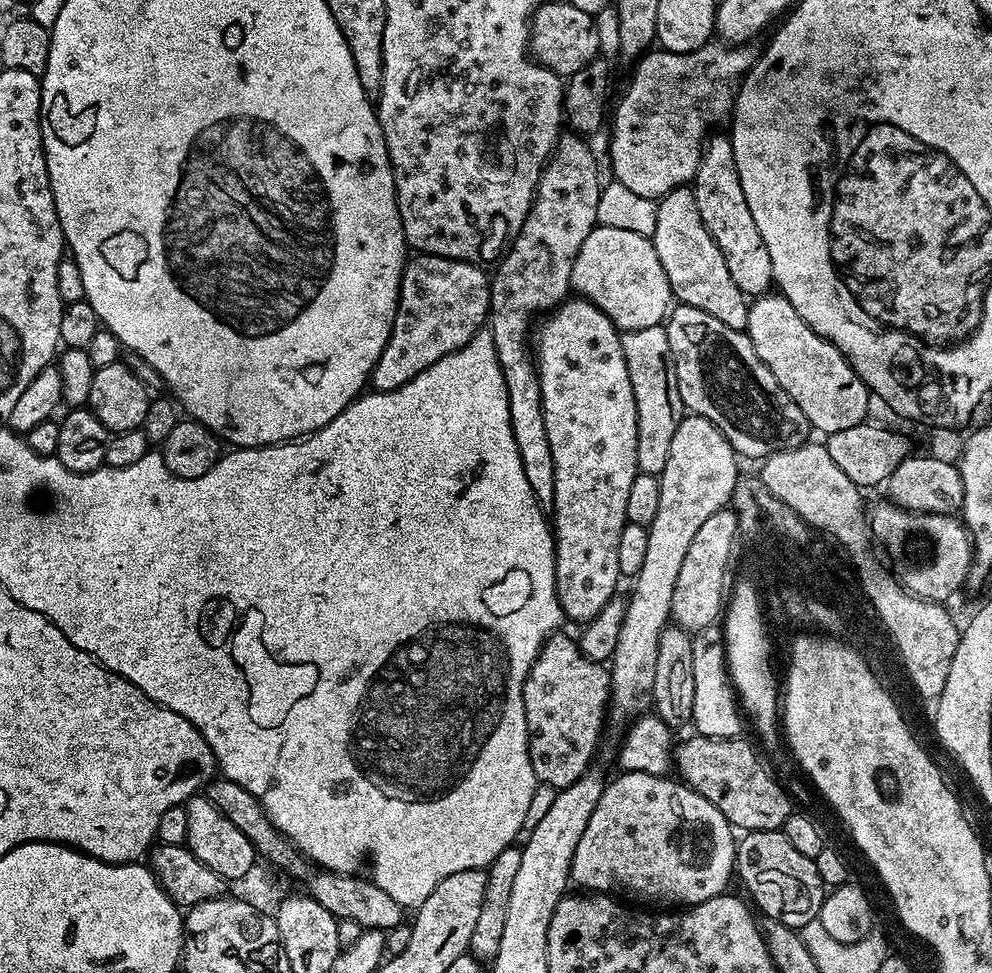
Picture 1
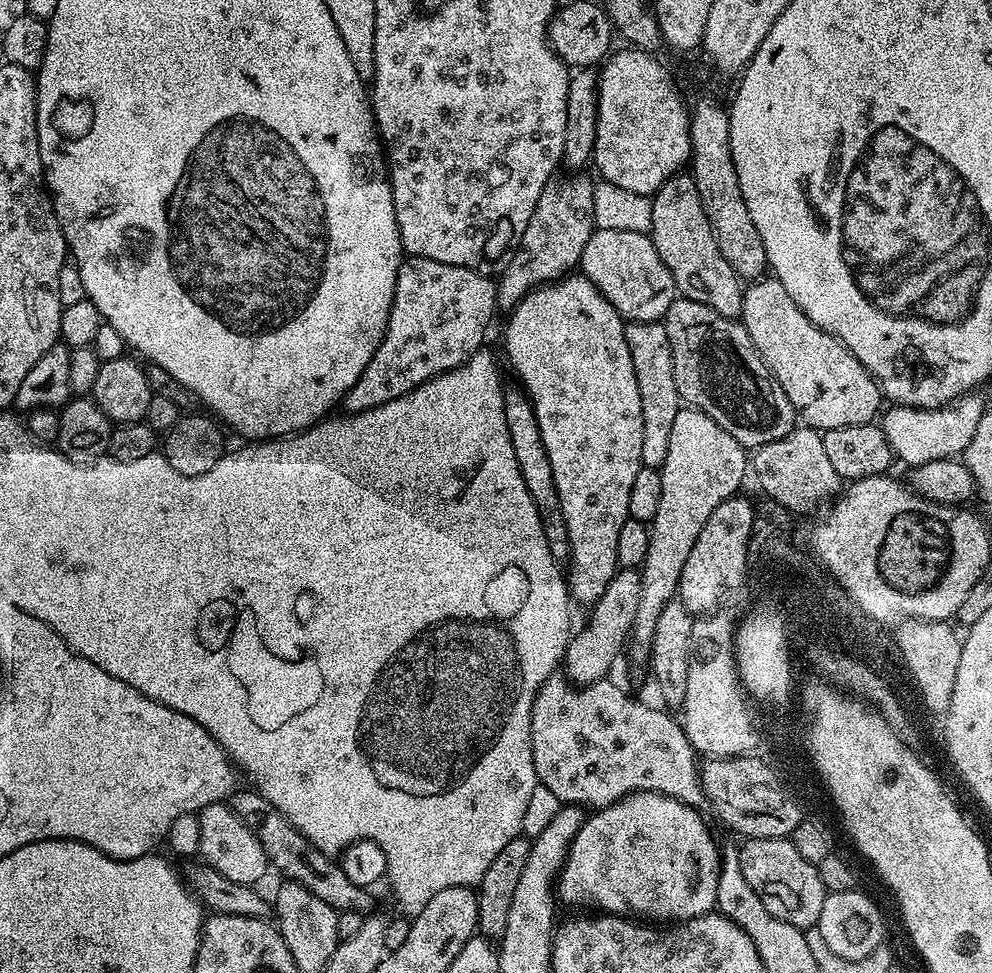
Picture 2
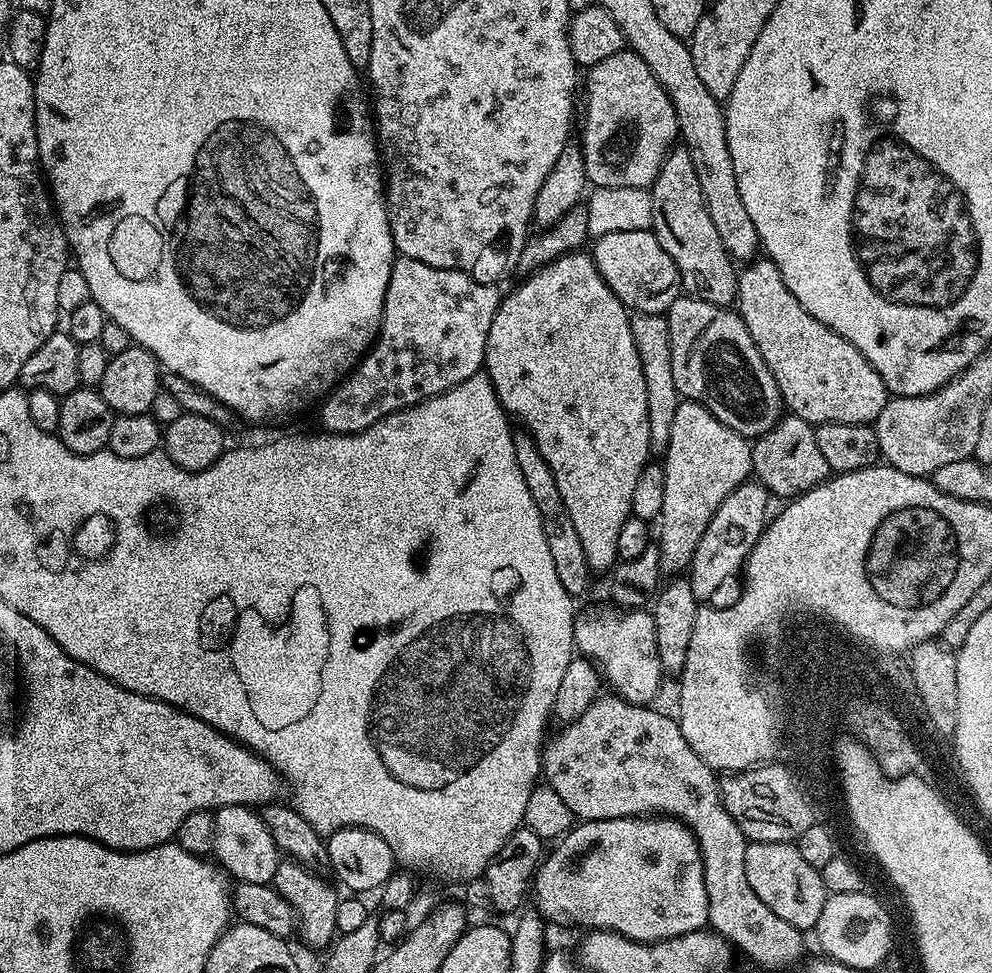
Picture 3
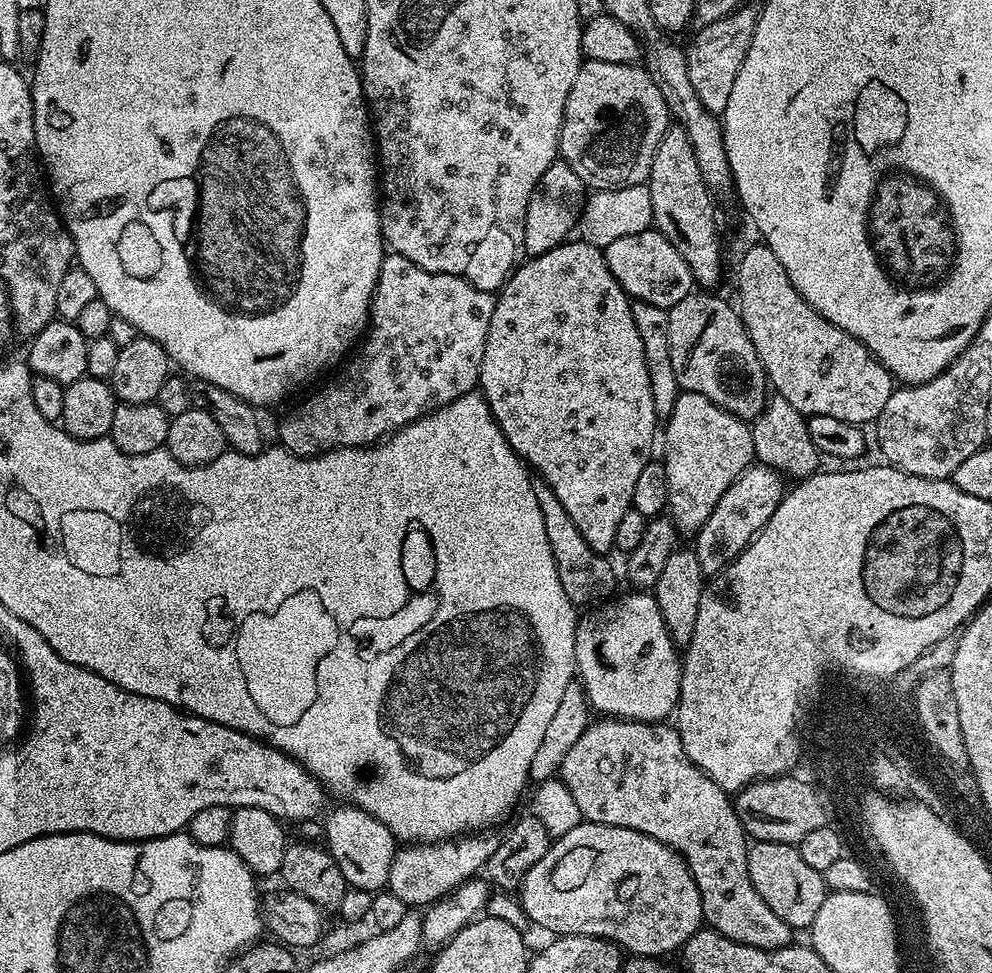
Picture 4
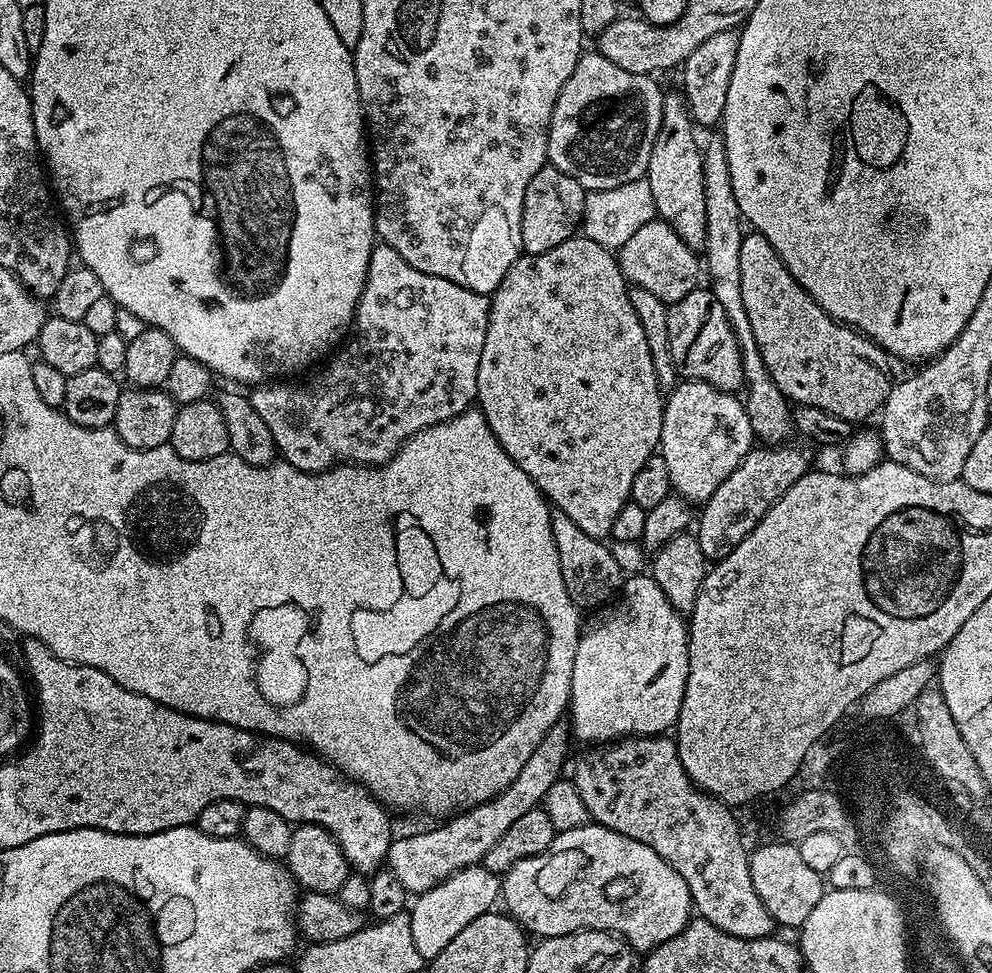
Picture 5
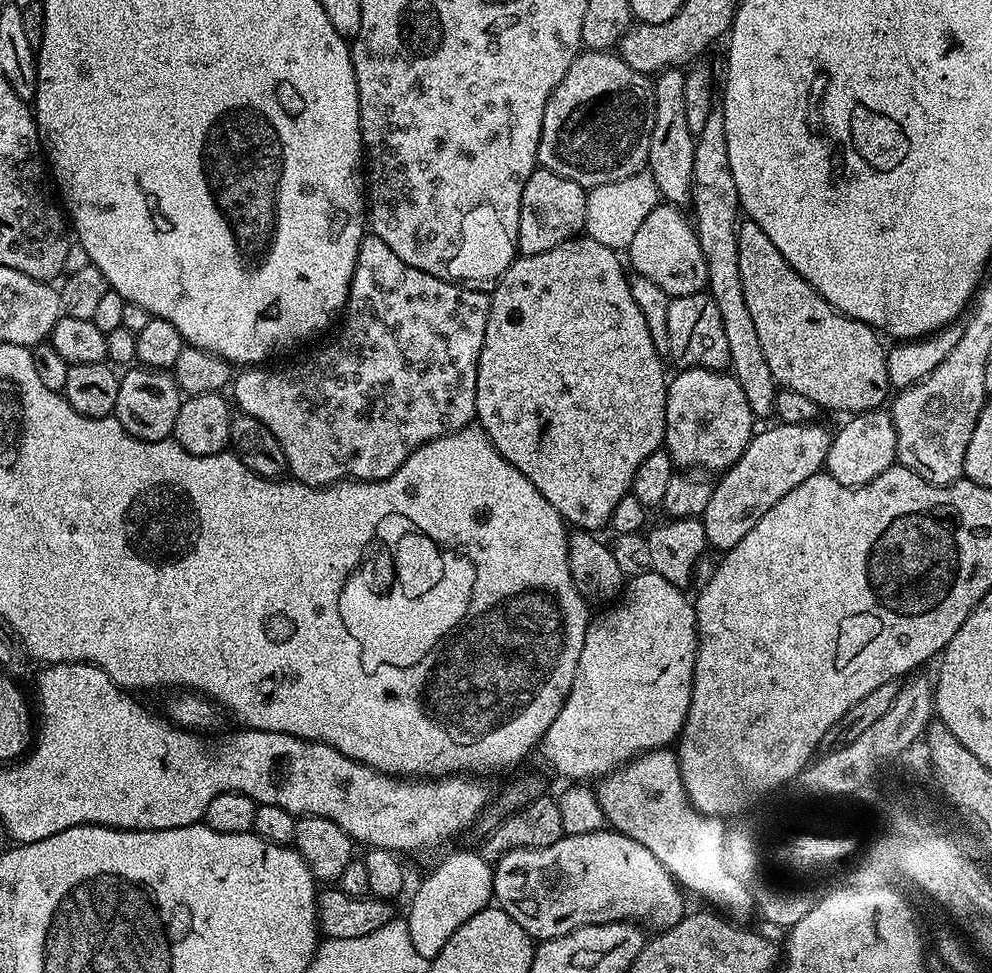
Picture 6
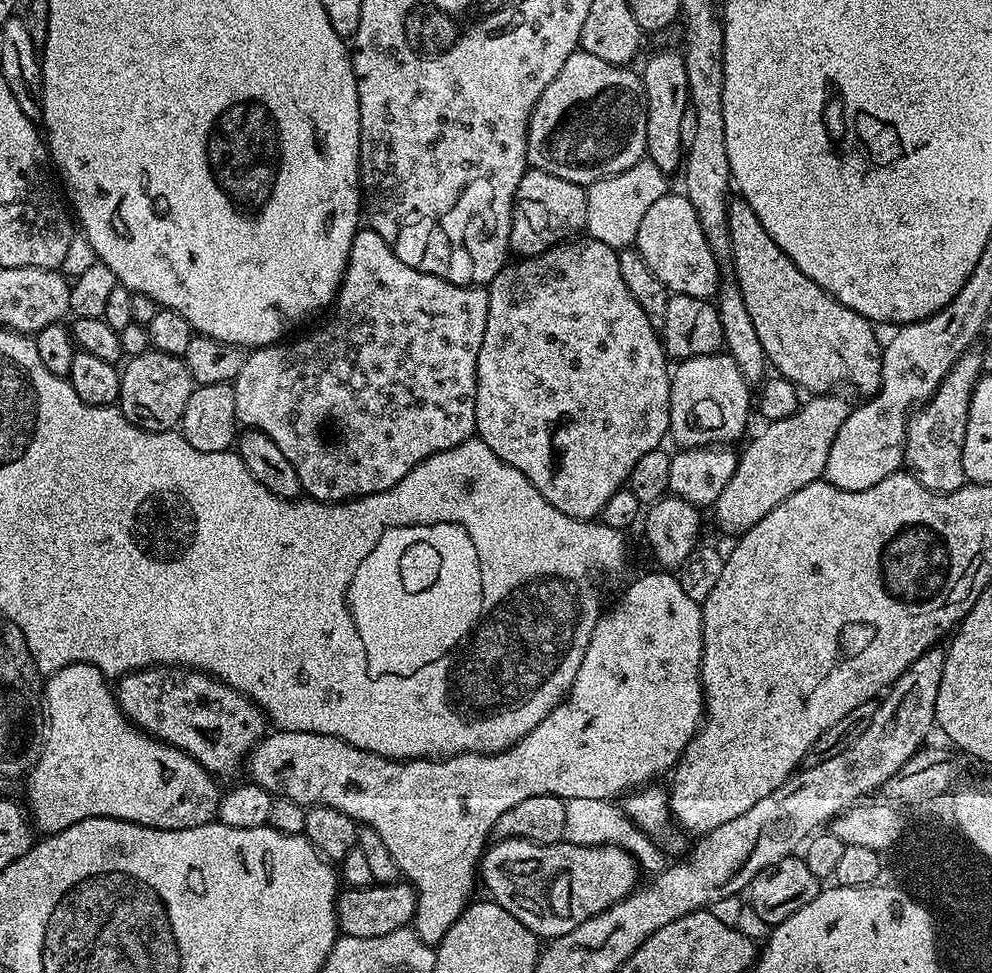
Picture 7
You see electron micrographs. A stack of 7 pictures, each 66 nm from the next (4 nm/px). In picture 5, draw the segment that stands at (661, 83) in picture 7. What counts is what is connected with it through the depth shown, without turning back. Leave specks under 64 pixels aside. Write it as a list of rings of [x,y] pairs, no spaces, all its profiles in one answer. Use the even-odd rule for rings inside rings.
[[[665,91],[662,126],[658,126],[658,138],[654,138],[654,150],[650,150],[646,178],[654,193],[657,217],[665,220],[686,246],[700,250],[706,238],[706,198],[702,186],[704,153],[701,141],[696,141],[696,132],[697,125],[688,114],[683,95],[679,91]]]

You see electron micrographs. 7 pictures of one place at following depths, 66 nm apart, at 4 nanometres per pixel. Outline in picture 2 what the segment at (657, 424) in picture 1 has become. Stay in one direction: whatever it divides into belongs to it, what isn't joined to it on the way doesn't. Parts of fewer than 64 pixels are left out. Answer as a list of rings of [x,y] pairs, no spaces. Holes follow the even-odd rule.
[[[651,320],[625,323],[626,346],[630,346],[630,358],[634,358],[634,374],[638,378],[638,394],[642,394],[642,465],[646,468],[659,468],[666,462],[666,450],[670,450],[670,429],[674,426],[674,418],[680,413],[682,401],[674,382],[674,362],[670,350],[670,338],[666,334],[663,323]]]

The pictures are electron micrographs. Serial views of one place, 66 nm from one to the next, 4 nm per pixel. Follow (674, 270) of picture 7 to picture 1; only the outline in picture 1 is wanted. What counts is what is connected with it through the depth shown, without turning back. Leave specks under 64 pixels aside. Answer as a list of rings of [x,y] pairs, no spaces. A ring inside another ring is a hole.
[[[597,226],[582,242],[582,250],[574,258],[570,288],[577,297],[598,306],[621,333],[663,325],[674,304],[666,270],[658,262],[651,239],[618,226]]]

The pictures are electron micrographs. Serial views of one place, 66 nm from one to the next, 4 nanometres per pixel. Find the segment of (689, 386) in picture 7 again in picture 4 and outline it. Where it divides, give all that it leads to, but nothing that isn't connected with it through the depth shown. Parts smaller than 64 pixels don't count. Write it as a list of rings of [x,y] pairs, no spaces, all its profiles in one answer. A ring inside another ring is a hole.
[[[681,391],[678,402],[674,402],[674,410],[666,417],[662,428],[662,444],[664,440],[664,453],[662,459],[666,466],[666,482],[670,482],[667,511],[672,521],[676,523],[677,533],[695,534],[700,531],[706,518],[714,514],[714,506],[718,506],[718,498],[730,490],[735,482],[747,468],[751,468],[756,460],[756,451],[752,441],[751,427],[745,421],[739,420],[734,414],[719,408],[710,398],[702,394]]]

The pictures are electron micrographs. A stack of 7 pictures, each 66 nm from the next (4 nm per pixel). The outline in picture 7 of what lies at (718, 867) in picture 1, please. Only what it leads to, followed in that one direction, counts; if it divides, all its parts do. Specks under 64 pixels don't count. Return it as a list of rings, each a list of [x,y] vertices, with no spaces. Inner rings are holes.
[[[497,840],[480,857],[478,876],[488,887],[487,895],[501,904],[522,926],[526,926],[538,938],[555,938],[570,934],[574,926],[591,916],[602,914],[620,900],[627,900],[637,887],[636,872],[638,861],[626,849],[613,844],[603,844],[597,848],[587,848],[561,842],[559,844],[535,844],[532,840]]]

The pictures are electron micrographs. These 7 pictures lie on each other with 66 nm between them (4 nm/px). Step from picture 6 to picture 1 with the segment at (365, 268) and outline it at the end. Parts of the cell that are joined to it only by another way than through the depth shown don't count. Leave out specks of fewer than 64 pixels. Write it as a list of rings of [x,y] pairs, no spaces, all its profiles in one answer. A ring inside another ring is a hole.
[[[416,254],[413,257],[413,260],[411,257],[404,265],[396,317],[392,333],[386,342],[386,350],[382,350],[382,358],[378,358],[372,371],[370,384],[377,392],[389,392],[410,382],[410,378],[422,374],[422,370],[446,358],[446,354],[466,346],[466,342],[470,342],[470,338],[474,338],[474,334],[485,327],[488,319],[492,286],[489,273],[487,271],[484,273],[479,268],[481,266],[479,263],[423,254]]]

